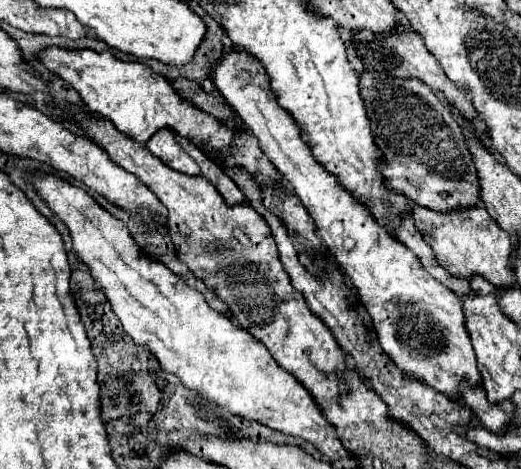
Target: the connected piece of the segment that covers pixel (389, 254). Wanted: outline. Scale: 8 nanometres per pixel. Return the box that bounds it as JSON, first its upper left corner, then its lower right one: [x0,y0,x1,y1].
[212,52,480,400]

